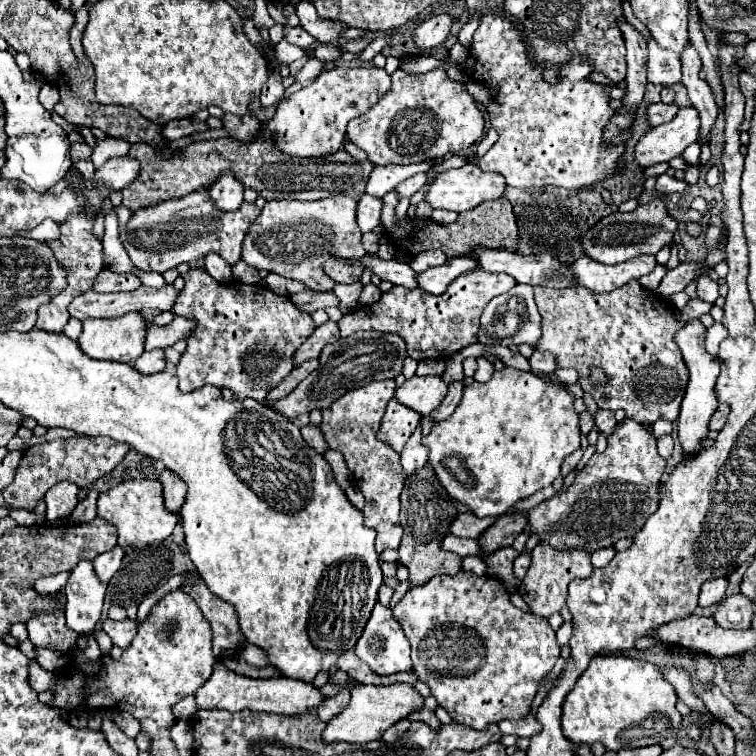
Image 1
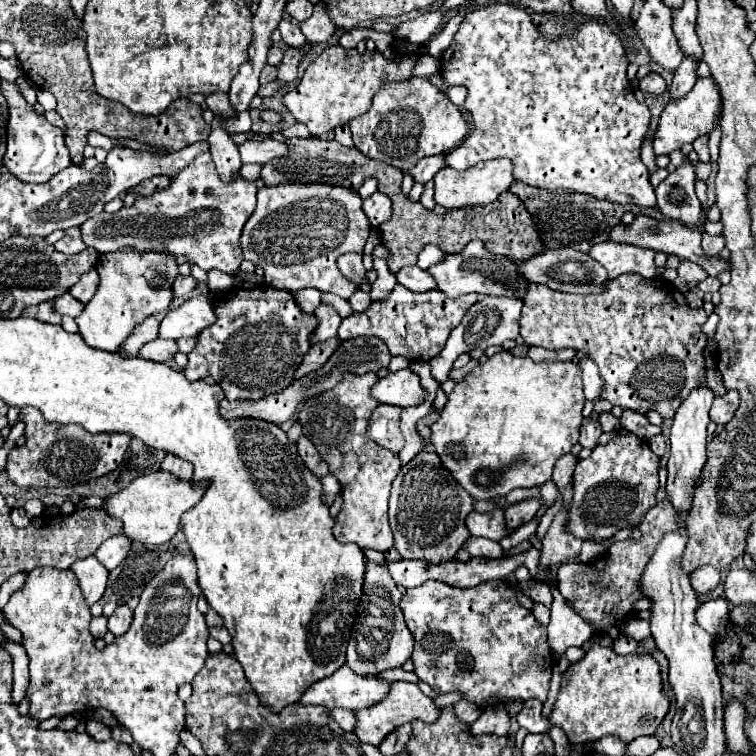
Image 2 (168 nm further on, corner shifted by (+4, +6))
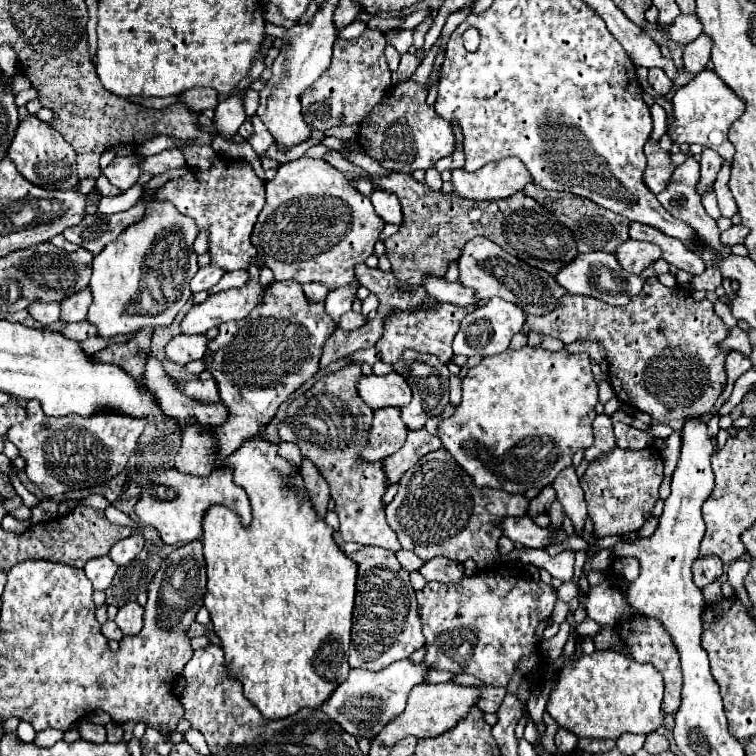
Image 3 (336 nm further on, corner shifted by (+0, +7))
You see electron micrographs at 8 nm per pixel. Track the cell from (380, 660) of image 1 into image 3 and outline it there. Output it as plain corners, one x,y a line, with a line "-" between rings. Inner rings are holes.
369,546
357,554
351,554
351,558
359,566
359,576
349,664
351,668
379,672
397,660
409,658
415,650
425,646
425,638
421,634
421,620
417,614
415,590
409,584
409,572
401,568
393,552

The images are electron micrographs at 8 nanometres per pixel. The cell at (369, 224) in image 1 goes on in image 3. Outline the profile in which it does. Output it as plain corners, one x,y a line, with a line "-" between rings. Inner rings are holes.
373,190
373,194
369,198
373,202
375,212
383,218
385,224
401,224
403,222
401,204
395,194
385,192
385,190

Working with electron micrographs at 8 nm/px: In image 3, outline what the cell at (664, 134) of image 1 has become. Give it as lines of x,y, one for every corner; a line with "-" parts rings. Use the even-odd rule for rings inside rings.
703,70
689,84
673,94
673,120
667,126
667,136
673,144
701,144
717,150
725,160
733,160
733,144
727,140
731,124
743,114
743,100
713,72

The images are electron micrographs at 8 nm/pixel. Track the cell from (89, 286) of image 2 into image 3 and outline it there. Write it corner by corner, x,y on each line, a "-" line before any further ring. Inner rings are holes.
79,290
77,294
71,294
69,298
65,298
65,302
61,302
61,320
65,322
81,322
87,316
87,308
91,302
91,290

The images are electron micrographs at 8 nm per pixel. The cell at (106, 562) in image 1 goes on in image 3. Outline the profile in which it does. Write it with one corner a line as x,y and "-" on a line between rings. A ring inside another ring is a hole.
131,534
129,538
113,544
113,548
109,550
109,558
117,566
127,566
143,550
143,542
145,542
145,538
141,534

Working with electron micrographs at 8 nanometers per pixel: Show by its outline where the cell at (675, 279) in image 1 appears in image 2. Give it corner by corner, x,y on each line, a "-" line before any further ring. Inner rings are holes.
703,233
703,249
705,249
705,255
709,255
709,257
719,255
719,251
723,247
725,247
725,237
723,235
711,237
709,233

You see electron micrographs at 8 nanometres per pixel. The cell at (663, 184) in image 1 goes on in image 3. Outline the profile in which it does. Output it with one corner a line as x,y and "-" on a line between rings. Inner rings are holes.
657,142
645,144
645,156
647,156
647,170
645,170
645,184
653,194
659,194
665,190
675,166
671,164
671,158
667,152
659,148

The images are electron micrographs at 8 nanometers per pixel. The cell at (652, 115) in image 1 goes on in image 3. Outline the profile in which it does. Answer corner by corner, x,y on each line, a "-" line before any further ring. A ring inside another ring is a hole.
701,34
697,40
693,40
689,46
683,48
683,70
691,76
697,76
701,70
705,70
709,62
711,52
711,38

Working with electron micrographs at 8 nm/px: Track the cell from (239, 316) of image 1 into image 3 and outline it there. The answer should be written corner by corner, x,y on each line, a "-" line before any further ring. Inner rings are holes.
297,282
269,284
261,306
257,306
249,318
221,324
219,334
209,342
209,352
203,362
207,372
217,380
221,402
229,410
229,420
221,430
215,430
217,438
209,438
197,428
187,428
181,436
175,468
183,474
207,477
217,467
217,462
205,458
213,448
213,442
219,448
219,456
225,458
237,450
243,440
257,436
275,416
277,408
317,374
321,348
333,332
335,324
323,304
309,302

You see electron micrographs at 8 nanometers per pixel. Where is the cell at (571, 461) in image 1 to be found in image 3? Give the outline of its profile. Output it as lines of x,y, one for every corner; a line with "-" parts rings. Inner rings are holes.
575,466
561,470
561,474
553,482
553,488
557,492
557,500
565,510
565,516
573,524
573,534
581,536
587,518
587,504
583,498
583,488
579,484
579,478
575,474

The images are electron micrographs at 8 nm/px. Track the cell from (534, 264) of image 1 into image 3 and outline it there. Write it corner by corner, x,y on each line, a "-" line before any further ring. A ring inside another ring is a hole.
587,252
587,254
577,254
577,258
573,258
573,262
569,262
569,266
563,266
557,274
555,280
561,288
565,288
569,294
583,294
583,296
593,296
599,298
607,304
613,306
625,306
635,294
639,294
643,282
651,276
659,276
663,272
669,272
669,262
665,262
663,258
659,258
657,262
653,262
653,266
649,266
649,270
643,270
639,276
625,272
613,254
605,254
605,252

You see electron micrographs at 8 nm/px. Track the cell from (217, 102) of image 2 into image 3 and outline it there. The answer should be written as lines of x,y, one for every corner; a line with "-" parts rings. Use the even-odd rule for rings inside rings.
193,88
183,94
183,102
189,106
189,110
203,112
207,108
217,108
219,94
217,90
209,90
209,88

